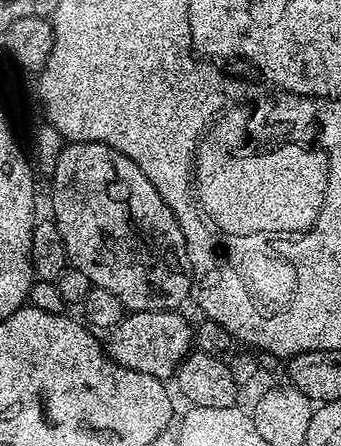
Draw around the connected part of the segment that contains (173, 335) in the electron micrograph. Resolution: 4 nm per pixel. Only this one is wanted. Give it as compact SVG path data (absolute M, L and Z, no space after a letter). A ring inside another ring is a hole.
M179 310L129 312L106 337L106 352L122 367L142 371L142 375L154 375L168 379L179 365L193 352L195 330L192 323L181 316Z

